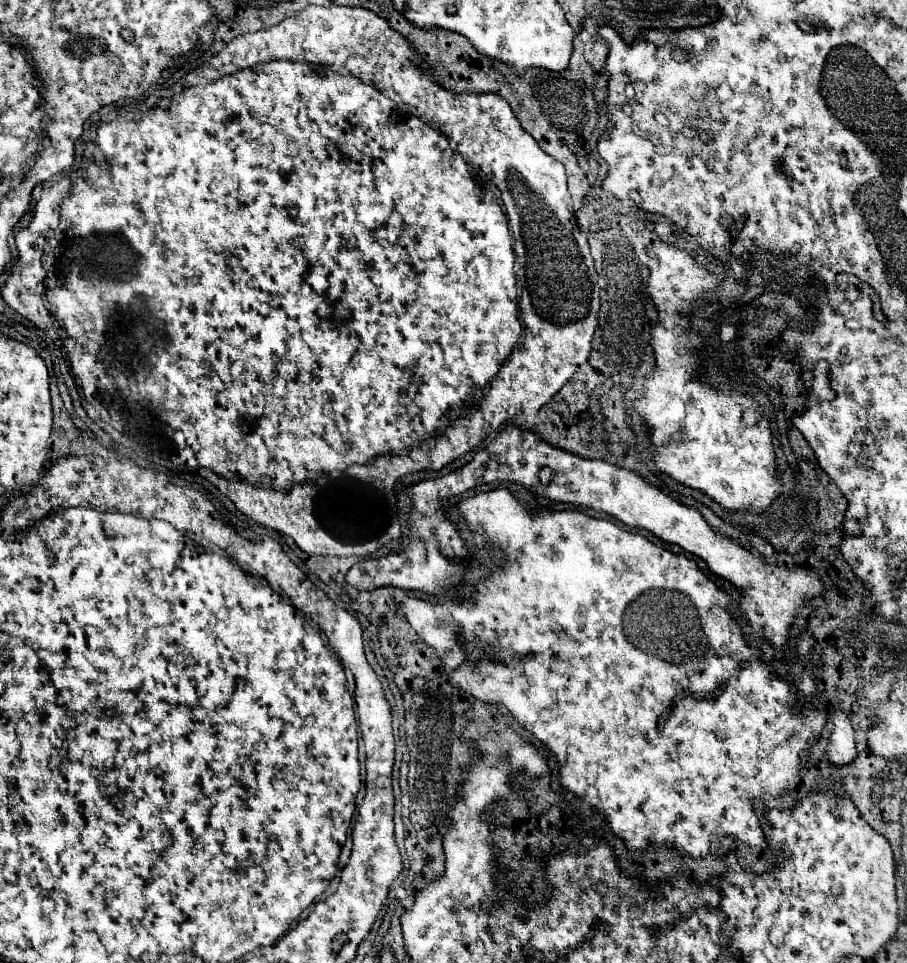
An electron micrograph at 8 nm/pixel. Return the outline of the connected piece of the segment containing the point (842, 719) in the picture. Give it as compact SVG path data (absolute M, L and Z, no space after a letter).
M837 711L837 717L833 719L833 723L835 723L835 729L833 729L831 737L829 737L827 755L829 755L831 763L847 765L857 757L853 727L851 727L851 721L847 719L847 715L841 713L841 711Z

